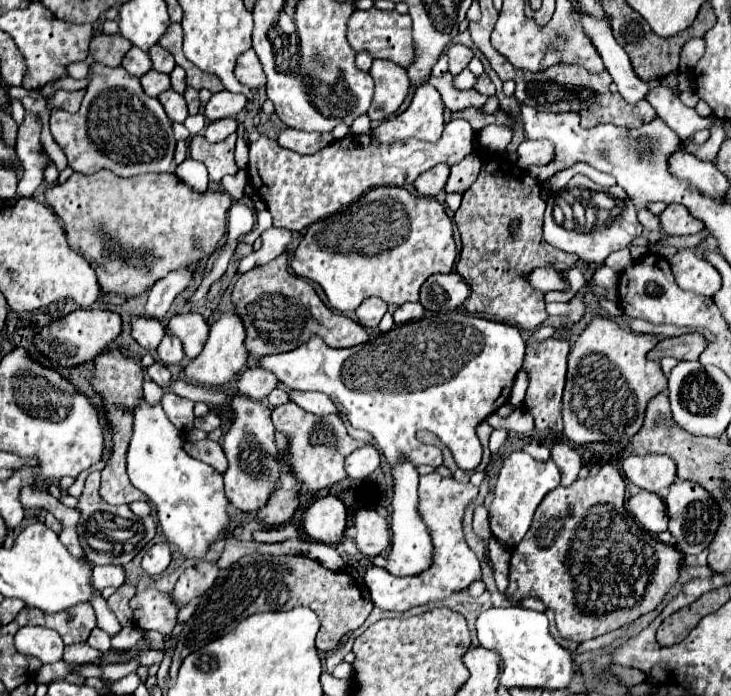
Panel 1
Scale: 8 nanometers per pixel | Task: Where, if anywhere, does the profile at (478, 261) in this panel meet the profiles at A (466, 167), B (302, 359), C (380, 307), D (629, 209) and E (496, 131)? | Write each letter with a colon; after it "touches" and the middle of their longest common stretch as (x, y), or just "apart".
A: touches (478, 173)
B: touches (493, 319)
C: apart
D: touches (551, 244)
E: touches (488, 149)

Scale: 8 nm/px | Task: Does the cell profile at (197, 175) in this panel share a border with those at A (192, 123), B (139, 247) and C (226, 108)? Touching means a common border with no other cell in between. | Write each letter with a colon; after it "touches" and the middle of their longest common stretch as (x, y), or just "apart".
A: apart
B: touches (189, 186)
C: apart

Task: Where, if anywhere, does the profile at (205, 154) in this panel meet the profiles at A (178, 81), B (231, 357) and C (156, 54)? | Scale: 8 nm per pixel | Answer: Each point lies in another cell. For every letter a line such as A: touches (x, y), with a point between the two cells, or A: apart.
A: apart
B: apart
C: apart

